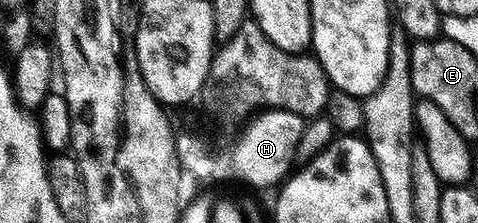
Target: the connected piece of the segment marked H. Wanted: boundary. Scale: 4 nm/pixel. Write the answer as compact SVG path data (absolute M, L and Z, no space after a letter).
M270 108L256 113L238 131L242 132L238 134L237 141L229 152L229 164L233 167L234 174L253 188L276 189L290 175L294 167L293 155L306 123L306 117L282 108Z

